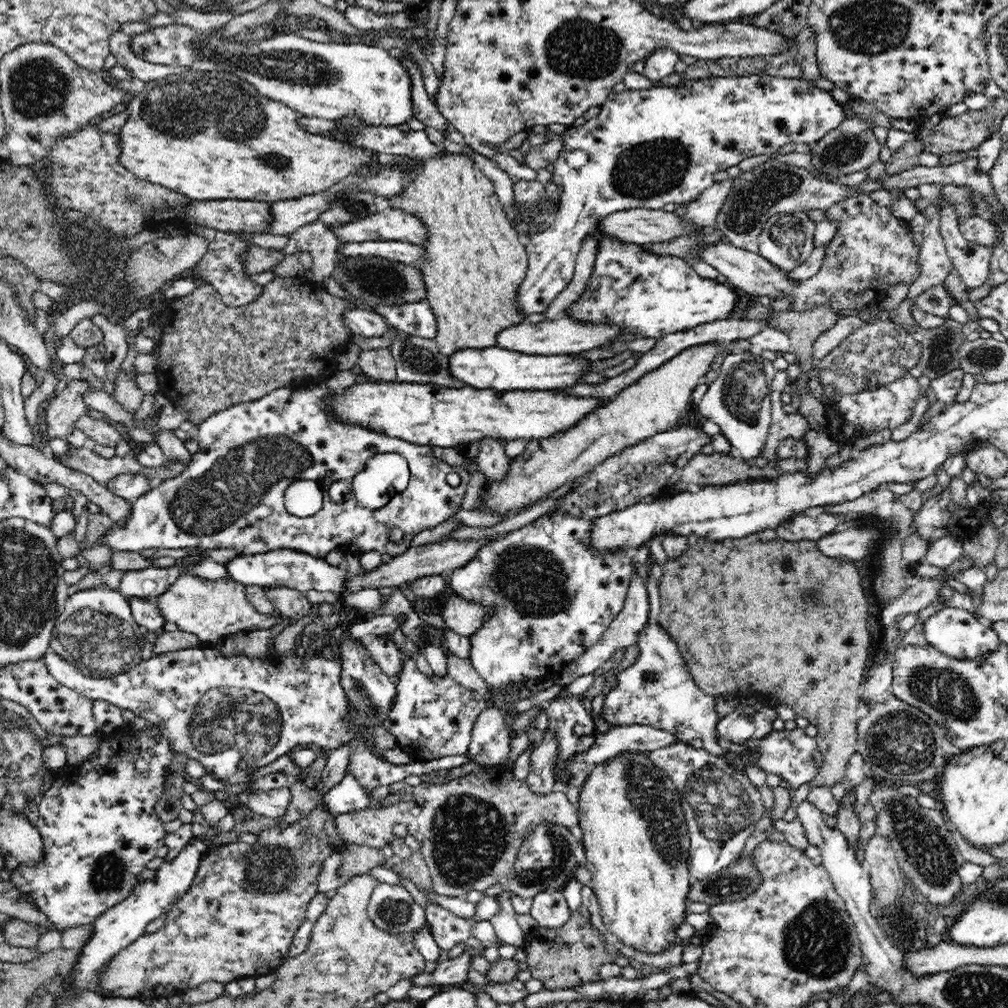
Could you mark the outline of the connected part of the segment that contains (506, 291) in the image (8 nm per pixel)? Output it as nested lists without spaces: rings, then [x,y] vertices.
[[[444,152],[436,158],[414,161],[418,176],[400,192],[402,195],[380,202],[390,209],[420,214],[429,227],[429,238],[420,244],[426,249],[426,256],[422,256],[414,265],[422,273],[426,301],[437,317],[435,344],[440,353],[447,357],[466,349],[485,351],[497,347],[497,336],[502,331],[527,321],[520,307],[520,288],[529,263],[524,241],[505,214],[490,177],[467,154]]]

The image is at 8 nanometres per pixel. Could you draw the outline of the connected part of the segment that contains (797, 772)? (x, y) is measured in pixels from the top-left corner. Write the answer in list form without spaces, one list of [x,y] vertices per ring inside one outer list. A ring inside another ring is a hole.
[[[796,727],[792,730],[773,730],[766,738],[760,738],[760,742],[758,742],[755,751],[751,755],[746,753],[737,754],[730,751],[726,752],[722,758],[732,766],[740,765],[740,767],[745,768],[749,764],[754,764],[761,767],[766,773],[777,774],[788,781],[791,791],[794,791],[802,784],[810,782],[818,774],[819,768],[814,761],[816,751],[818,751],[817,740],[806,735],[804,729]]]

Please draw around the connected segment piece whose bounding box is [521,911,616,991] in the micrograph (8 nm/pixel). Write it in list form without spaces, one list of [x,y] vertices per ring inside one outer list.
[[[571,912],[570,919],[560,928],[536,926],[526,935],[521,947],[526,951],[527,969],[532,978],[544,983],[544,990],[570,989],[600,980],[600,967],[610,964],[616,954],[598,955],[598,934],[590,927],[590,921],[578,912]]]

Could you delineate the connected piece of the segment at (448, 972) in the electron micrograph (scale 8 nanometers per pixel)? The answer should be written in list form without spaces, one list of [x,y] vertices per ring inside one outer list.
[[[481,946],[478,951],[471,947],[466,948],[462,954],[455,958],[449,958],[437,963],[436,969],[433,972],[420,972],[420,974],[416,974],[416,976],[412,977],[412,986],[455,985],[467,981],[468,970],[472,966],[470,958],[476,956],[476,954],[484,954],[484,947]]]

